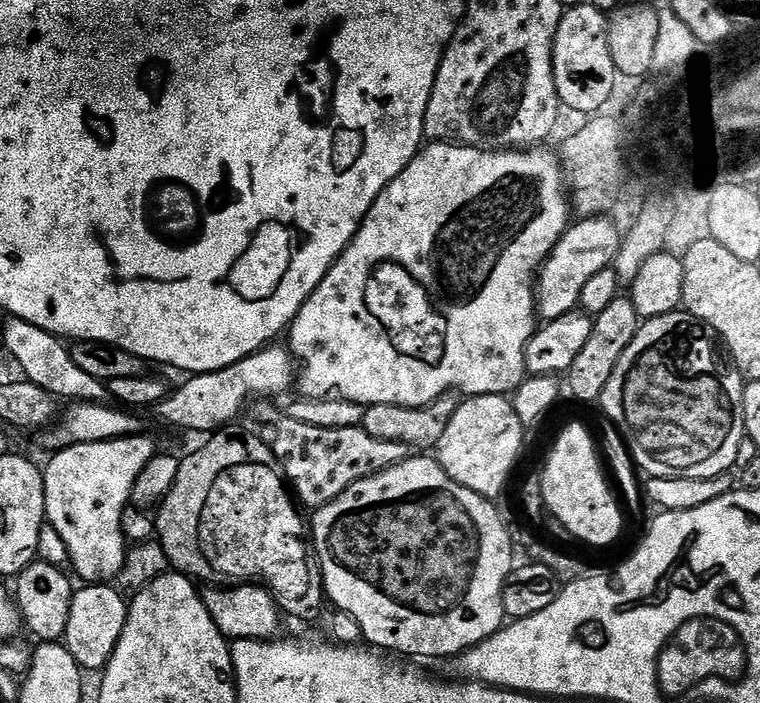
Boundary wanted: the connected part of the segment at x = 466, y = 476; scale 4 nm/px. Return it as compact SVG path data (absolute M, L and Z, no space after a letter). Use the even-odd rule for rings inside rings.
M470 396L458 406L458 410L454 410L454 418L450 418L450 426L446 426L446 434L442 434L442 442L434 450L434 456L439 460L442 470L454 478L454 482L496 502L516 468L516 459L524 448L524 432L526 426L518 418L508 396Z

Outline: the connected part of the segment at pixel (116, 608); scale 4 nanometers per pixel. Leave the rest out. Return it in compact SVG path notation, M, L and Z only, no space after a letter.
M88 582L80 587L72 594L70 618L66 622L62 643L77 666L85 673L100 674L110 662L114 646L118 646L118 638L122 638L122 630L128 617L129 601L119 588L108 582Z

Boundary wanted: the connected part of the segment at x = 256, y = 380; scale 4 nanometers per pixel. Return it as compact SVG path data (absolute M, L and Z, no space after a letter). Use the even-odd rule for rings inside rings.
M265 346L252 356L242 358L238 363L217 372L189 375L185 379L188 381L177 392L176 389L169 391L164 399L154 405L157 418L184 432L211 434L231 425L244 403L247 405L257 398L276 398L272 396L282 395L294 384L294 357L287 347L276 347Z

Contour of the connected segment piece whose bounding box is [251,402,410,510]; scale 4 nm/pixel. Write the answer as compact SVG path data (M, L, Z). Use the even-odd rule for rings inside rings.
M256 402L251 405L252 416L258 423L276 424L276 433L270 436L270 447L280 468L284 471L284 478L288 481L295 499L305 509L315 510L326 506L338 494L342 494L354 482L362 478L370 478L390 466L398 466L403 460L408 459L410 449L402 442L382 442L382 438L374 438L366 434L363 426L354 428L323 428L322 426L310 426L306 422L298 422L291 414L280 416L280 412L272 402Z

